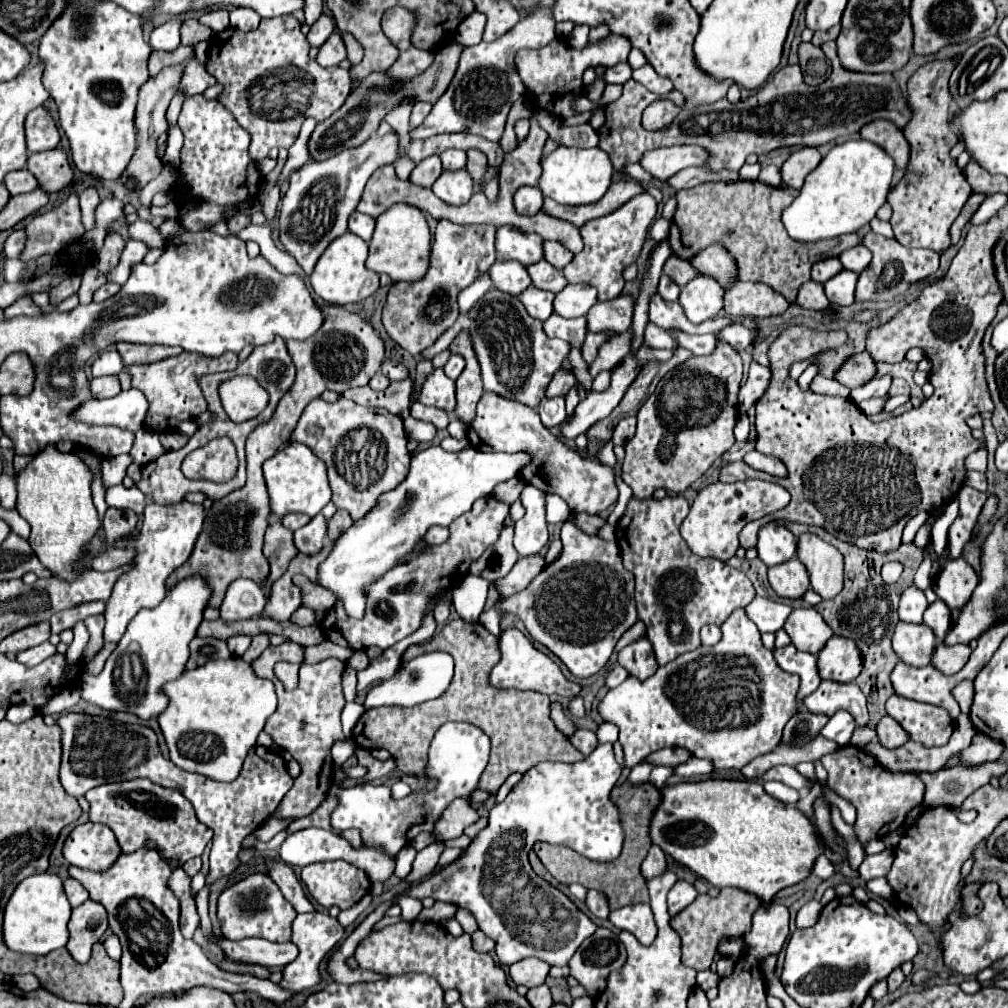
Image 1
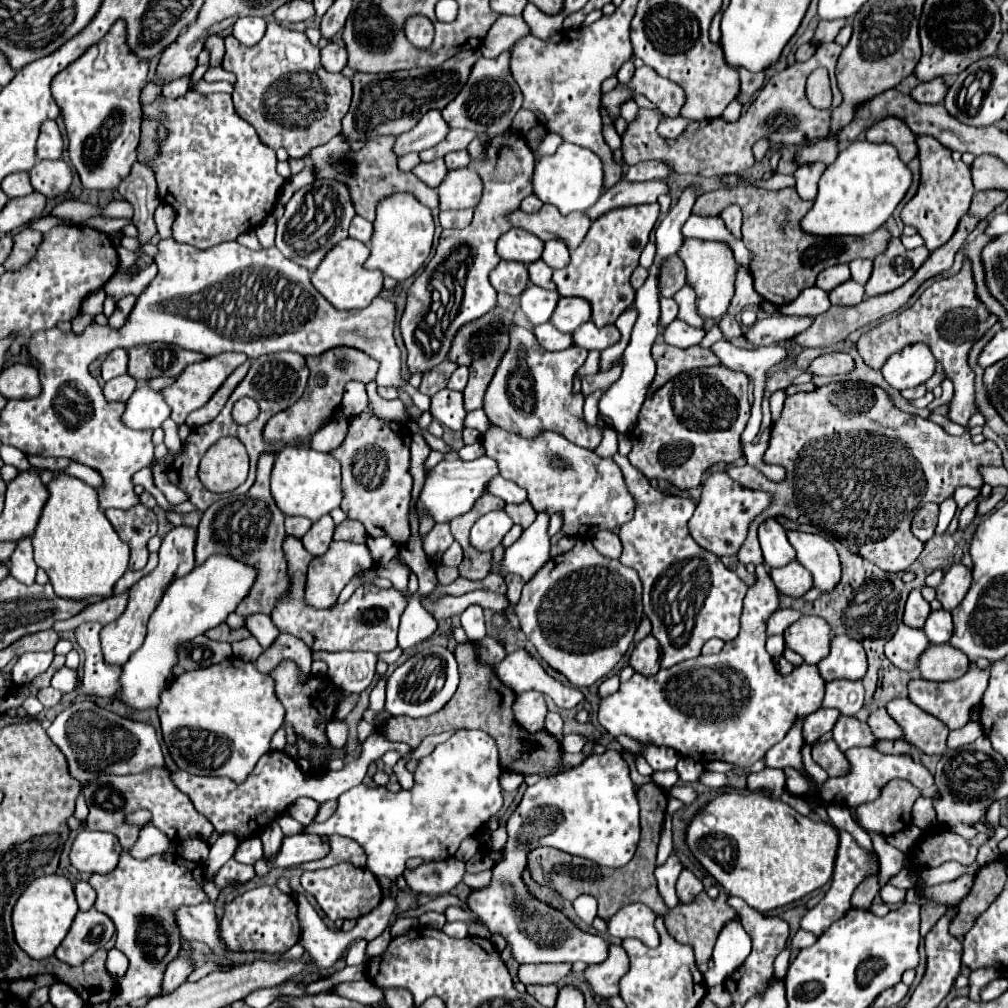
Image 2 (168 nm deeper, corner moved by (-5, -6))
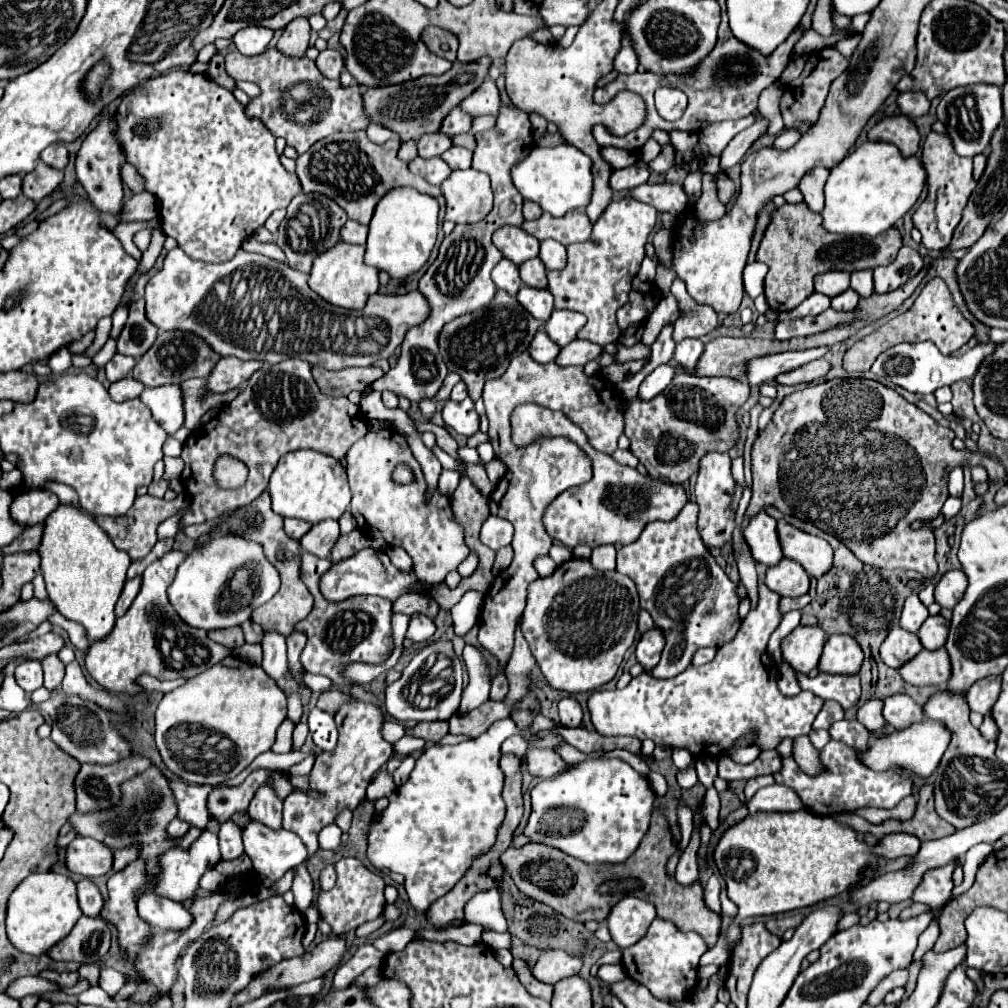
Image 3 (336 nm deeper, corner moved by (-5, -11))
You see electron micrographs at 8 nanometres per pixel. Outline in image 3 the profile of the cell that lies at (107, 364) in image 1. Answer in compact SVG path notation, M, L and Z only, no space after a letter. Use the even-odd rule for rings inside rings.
M115 354L113 360L105 366L107 380L109 380L109 382L117 382L117 380L121 380L121 378L127 378L133 368L135 368L135 358L123 356L123 354Z

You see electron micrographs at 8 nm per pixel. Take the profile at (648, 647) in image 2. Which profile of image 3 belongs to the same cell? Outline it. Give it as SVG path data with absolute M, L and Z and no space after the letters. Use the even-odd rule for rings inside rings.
M655 626L655 628L647 630L647 632L641 636L641 640L639 640L639 644L637 644L637 650L635 650L637 662L639 662L647 672L651 672L651 670L657 666L659 658L661 658L663 646L665 646L665 636L661 634L661 628Z

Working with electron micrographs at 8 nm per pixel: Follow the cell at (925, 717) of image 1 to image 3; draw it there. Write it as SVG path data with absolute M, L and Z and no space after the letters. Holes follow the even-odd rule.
M893 694L885 698L883 706L883 718L893 726L893 728L907 728L913 722L923 720L923 708L905 694Z

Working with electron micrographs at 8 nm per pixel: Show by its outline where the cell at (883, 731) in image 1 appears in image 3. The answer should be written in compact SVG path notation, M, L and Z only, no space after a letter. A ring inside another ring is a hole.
M867 700L865 704L859 706L857 710L857 720L869 730L869 732L879 732L885 726L885 718L881 714L883 702L881 700Z

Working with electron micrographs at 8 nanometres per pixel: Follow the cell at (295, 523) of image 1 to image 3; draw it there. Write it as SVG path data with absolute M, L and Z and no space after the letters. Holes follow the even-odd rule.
M285 518L285 532L295 538L295 540L301 540L301 536L305 532L309 532L311 524L305 522L305 520L297 520L297 518Z

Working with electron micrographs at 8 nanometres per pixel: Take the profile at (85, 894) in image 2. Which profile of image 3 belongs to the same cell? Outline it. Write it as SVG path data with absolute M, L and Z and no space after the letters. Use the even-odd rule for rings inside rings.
M81 880L77 882L77 894L79 894L79 906L85 916L97 918L103 908L103 898L99 888L91 880Z

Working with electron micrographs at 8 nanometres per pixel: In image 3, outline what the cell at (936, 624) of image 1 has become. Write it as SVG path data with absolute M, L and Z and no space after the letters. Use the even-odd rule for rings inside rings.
M929 616L921 630L919 630L919 640L923 644L925 650L939 650L949 634L949 620L945 620L943 616Z

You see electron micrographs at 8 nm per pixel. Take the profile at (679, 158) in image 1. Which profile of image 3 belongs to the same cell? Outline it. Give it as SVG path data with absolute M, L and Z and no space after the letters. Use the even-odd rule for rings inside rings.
M633 164L633 166L627 166L627 168L621 168L621 170L613 170L611 172L611 178L609 178L609 186L615 190L615 192L629 192L641 184L645 184L649 178L649 168L645 164Z

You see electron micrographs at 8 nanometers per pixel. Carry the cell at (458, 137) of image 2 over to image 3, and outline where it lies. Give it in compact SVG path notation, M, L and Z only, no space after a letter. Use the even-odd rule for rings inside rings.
M425 134L417 140L417 148L419 148L419 154L423 158L441 156L445 150L451 148L451 140L447 136L441 136L441 134Z

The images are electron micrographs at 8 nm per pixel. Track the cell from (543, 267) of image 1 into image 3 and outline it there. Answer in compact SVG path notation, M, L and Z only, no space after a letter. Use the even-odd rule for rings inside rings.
M533 258L533 260L527 260L525 264L519 264L519 276L521 276L523 284L527 284L527 286L545 288L547 286L545 274L547 274L547 270L539 258Z

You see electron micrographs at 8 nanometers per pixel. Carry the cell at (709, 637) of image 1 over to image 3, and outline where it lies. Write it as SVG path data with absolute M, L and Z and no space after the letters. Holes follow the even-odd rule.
M701 648L701 650L697 650L695 656L693 656L693 666L701 666L701 664L711 662L715 652L717 652L717 648Z

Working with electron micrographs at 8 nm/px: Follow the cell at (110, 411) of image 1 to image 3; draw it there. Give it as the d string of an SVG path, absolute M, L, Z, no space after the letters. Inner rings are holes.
M179 384L145 388L141 394L141 402L149 406L153 418L163 426L167 434L175 434L183 426L183 390Z

